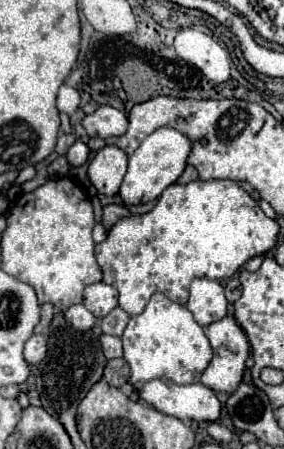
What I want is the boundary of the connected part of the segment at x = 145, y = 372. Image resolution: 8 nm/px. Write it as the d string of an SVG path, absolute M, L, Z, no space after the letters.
M154 294L146 310L132 316L124 334L124 360L130 366L130 386L142 390L142 386L154 378L168 378L176 384L200 382L202 372L210 364L214 350L204 334L204 328L194 320L190 310L172 302L164 294Z

